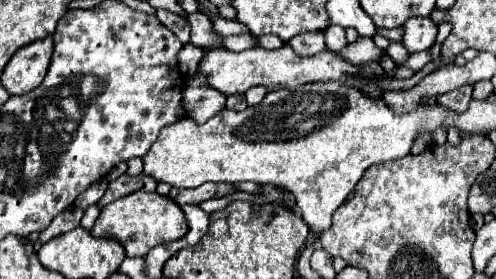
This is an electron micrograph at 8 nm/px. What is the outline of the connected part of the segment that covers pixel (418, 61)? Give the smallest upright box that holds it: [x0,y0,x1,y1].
[401,50,431,72]

